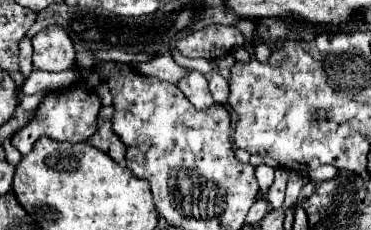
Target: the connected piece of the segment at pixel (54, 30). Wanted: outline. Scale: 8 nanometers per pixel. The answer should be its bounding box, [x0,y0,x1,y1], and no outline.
[33,25,75,71]

